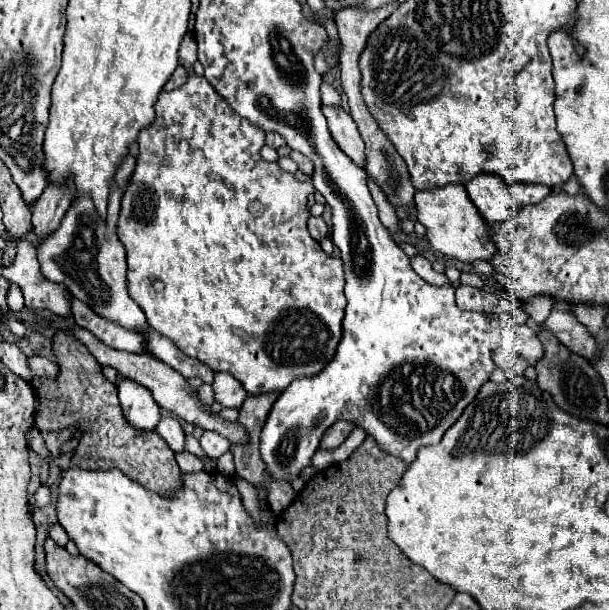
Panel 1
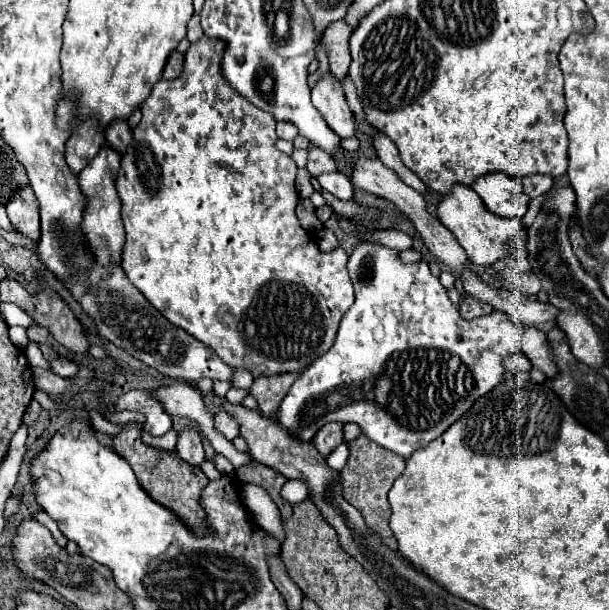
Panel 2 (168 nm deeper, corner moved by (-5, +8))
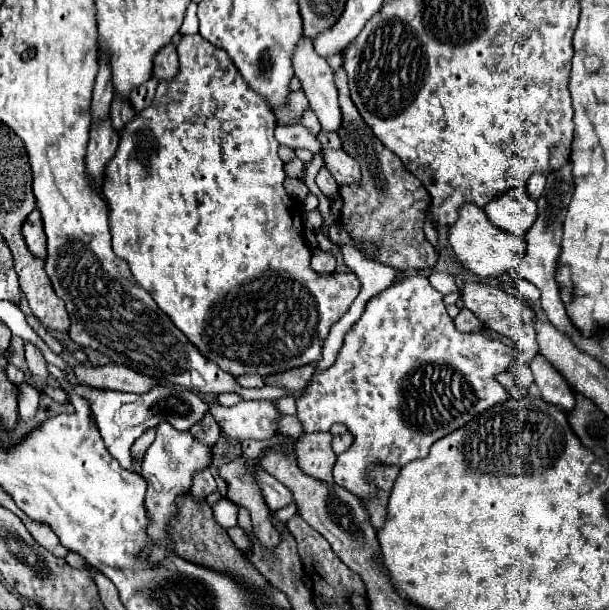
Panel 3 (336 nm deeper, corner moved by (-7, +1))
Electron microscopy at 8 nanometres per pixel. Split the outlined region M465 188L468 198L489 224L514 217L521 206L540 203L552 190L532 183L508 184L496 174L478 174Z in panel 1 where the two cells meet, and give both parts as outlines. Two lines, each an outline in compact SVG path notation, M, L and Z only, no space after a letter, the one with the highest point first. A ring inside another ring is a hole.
M478 174L465 184L468 198L489 224L501 223L520 211L520 204L513 199L509 184L496 174Z
M532 183L509 184L509 191L513 199L516 199L520 206L528 206L540 203L551 193L551 187Z

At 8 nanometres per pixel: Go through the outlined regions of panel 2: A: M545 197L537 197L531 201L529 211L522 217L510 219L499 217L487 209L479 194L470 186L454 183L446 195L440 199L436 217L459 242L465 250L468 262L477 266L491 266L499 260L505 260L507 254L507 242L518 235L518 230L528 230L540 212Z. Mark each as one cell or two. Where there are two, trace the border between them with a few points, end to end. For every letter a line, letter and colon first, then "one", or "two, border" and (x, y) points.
A: one

